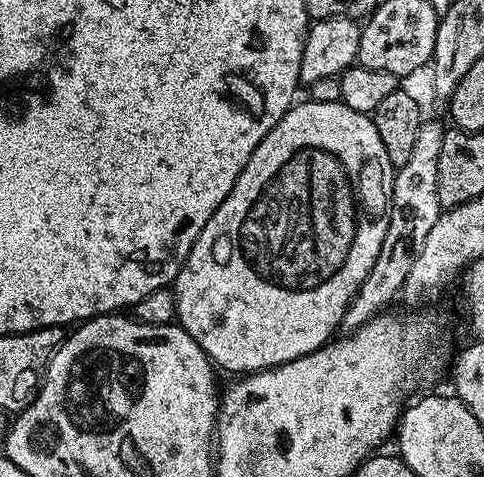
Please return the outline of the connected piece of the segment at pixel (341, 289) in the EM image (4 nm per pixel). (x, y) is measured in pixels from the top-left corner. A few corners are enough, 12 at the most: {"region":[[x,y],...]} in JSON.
{"region":[[295,102],[172,284],[215,368],[331,342],[380,257],[370,115]]}

